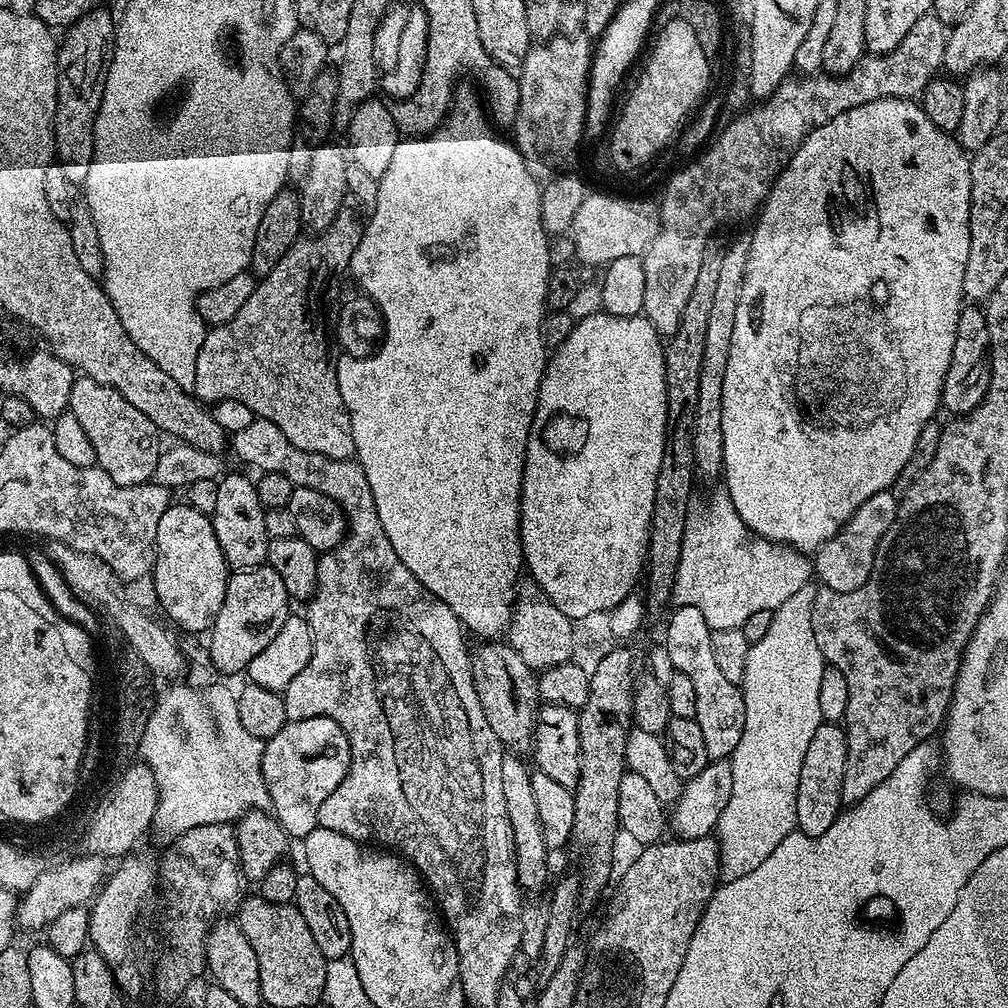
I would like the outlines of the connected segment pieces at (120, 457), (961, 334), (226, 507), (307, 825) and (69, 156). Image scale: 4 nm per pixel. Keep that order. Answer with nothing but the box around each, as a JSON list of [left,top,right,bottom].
[[68,376,162,486],[940,306,992,418],[210,472,269,569],[261,718,350,838],[54,6,118,185]]

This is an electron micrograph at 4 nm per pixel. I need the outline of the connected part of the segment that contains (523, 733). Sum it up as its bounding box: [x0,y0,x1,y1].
[471,642,542,753]

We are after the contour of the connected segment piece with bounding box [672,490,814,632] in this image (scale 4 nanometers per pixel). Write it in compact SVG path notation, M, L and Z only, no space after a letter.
M727 491L714 493L712 501L705 508L698 508L689 511L688 520L684 524L680 569L676 571L672 595L677 601L694 606L701 612L713 632L743 628L746 618L750 618L750 614L758 614L758 610L775 612L778 606L782 606L782 602L786 602L786 598L802 590L802 586L813 579L813 561L791 546L774 544L766 537L751 532Z

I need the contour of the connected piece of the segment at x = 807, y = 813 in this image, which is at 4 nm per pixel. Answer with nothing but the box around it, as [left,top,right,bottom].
[796,722,846,838]

